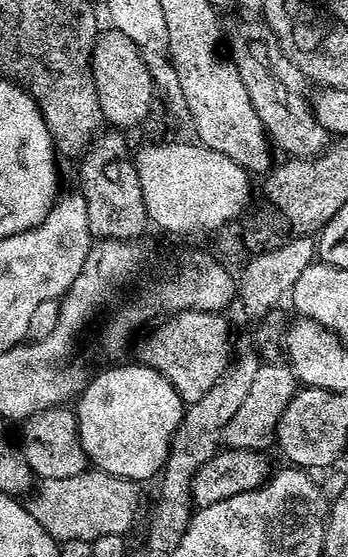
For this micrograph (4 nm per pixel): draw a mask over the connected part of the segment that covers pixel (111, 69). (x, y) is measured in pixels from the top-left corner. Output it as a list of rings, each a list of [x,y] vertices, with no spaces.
[[[113,27],[101,30],[98,34],[91,55],[93,61],[93,80],[96,82],[97,100],[103,120],[114,124],[118,129],[134,127],[142,122],[152,107],[152,99],[156,97],[156,88],[148,73],[148,67],[140,56],[139,47],[134,45],[124,33]]]

